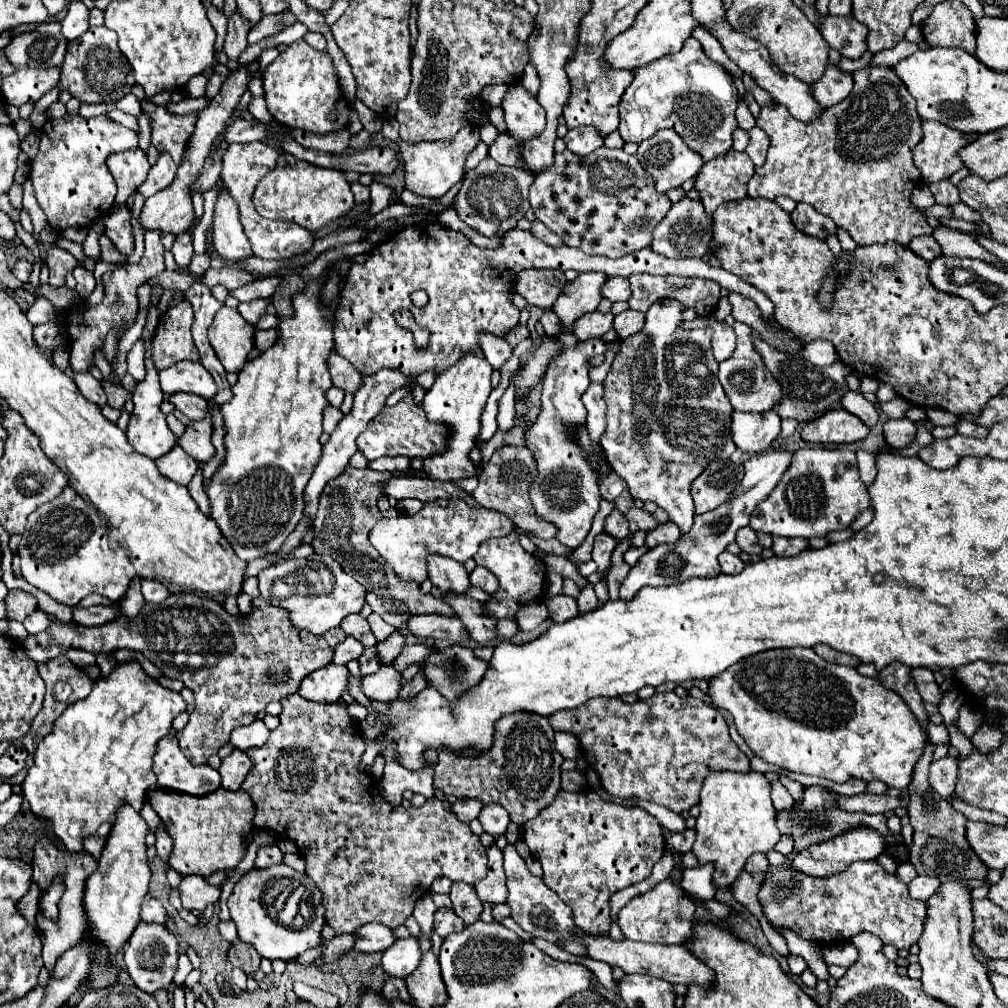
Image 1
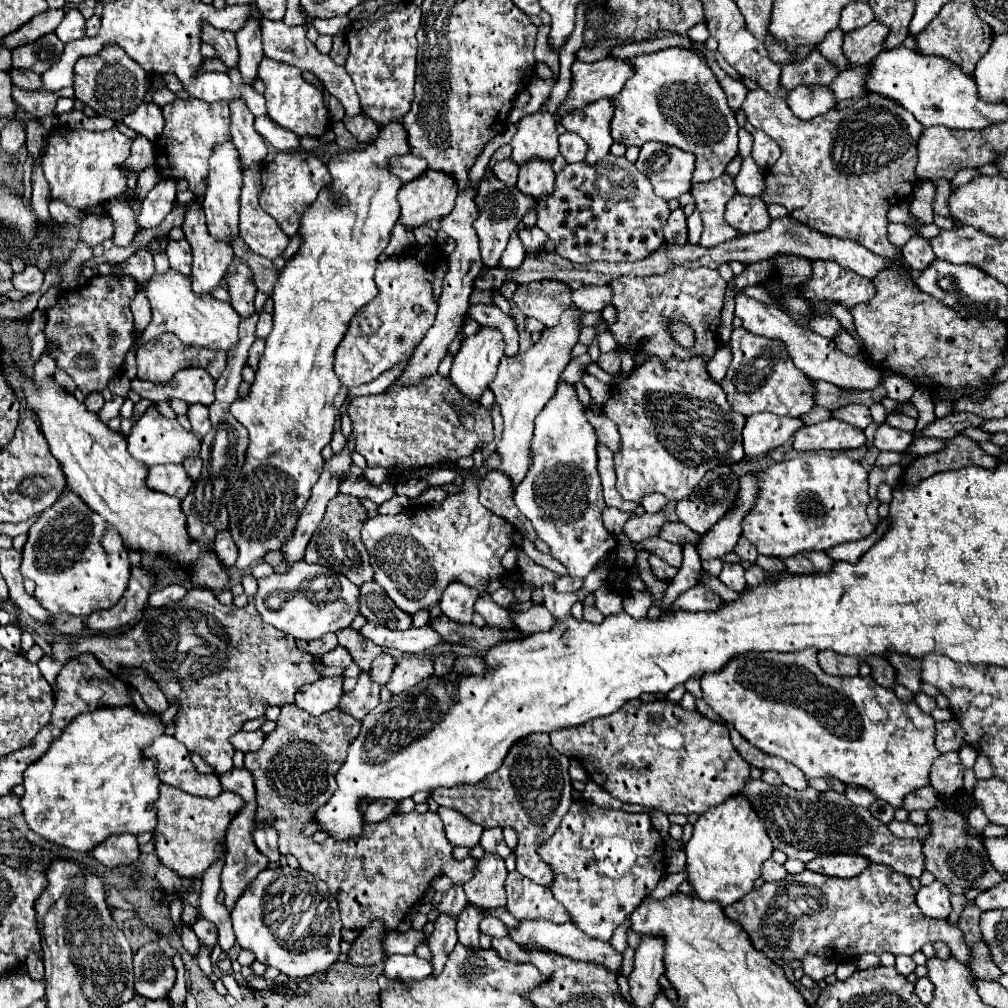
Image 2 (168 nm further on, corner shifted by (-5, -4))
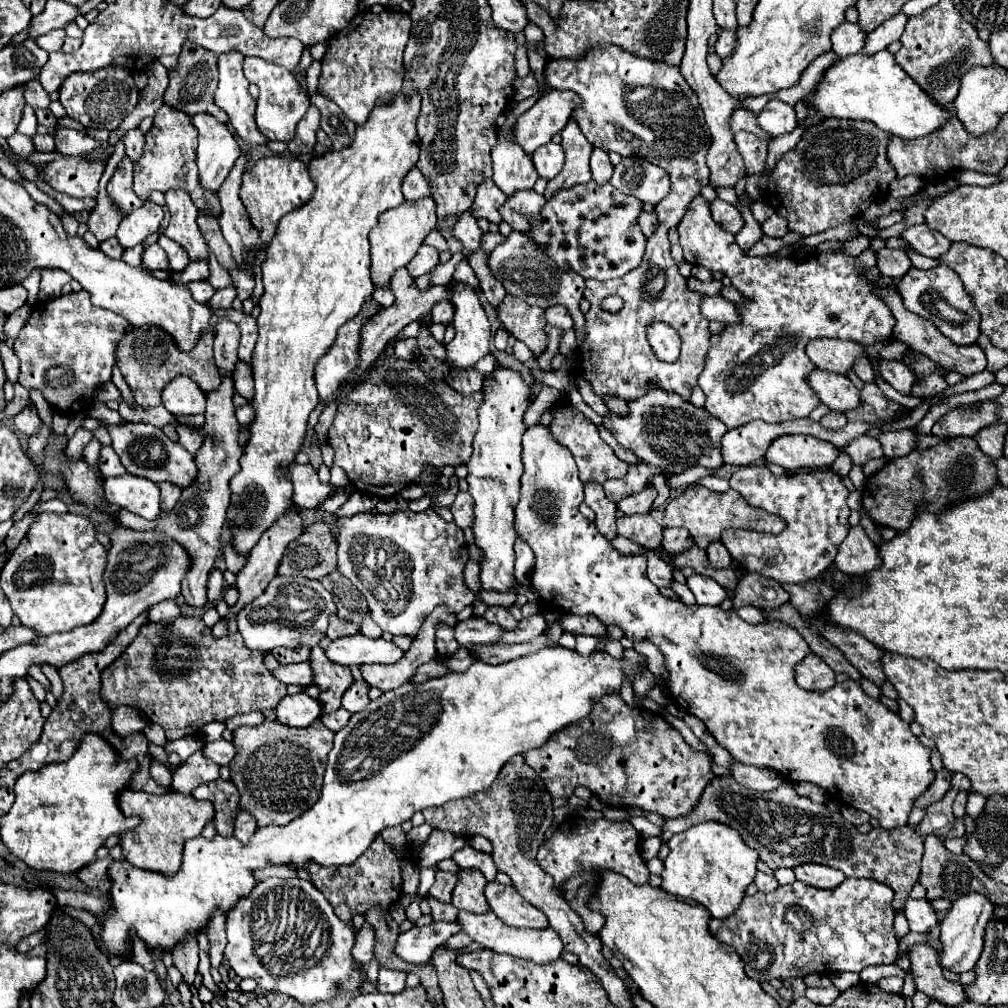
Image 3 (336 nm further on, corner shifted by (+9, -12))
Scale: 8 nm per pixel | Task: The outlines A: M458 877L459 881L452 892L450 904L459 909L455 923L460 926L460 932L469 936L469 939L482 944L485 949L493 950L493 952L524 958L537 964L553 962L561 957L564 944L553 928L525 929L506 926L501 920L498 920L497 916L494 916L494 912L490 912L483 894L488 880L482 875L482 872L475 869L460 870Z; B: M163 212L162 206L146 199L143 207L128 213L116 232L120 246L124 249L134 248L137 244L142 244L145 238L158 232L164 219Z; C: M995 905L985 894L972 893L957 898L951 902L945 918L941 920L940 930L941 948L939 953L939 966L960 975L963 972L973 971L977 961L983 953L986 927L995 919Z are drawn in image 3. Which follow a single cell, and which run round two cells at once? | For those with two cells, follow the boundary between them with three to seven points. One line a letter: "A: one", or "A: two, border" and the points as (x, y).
A: two, border (459, 910), (465, 909), (474, 913), (489, 911)
B: one
C: one

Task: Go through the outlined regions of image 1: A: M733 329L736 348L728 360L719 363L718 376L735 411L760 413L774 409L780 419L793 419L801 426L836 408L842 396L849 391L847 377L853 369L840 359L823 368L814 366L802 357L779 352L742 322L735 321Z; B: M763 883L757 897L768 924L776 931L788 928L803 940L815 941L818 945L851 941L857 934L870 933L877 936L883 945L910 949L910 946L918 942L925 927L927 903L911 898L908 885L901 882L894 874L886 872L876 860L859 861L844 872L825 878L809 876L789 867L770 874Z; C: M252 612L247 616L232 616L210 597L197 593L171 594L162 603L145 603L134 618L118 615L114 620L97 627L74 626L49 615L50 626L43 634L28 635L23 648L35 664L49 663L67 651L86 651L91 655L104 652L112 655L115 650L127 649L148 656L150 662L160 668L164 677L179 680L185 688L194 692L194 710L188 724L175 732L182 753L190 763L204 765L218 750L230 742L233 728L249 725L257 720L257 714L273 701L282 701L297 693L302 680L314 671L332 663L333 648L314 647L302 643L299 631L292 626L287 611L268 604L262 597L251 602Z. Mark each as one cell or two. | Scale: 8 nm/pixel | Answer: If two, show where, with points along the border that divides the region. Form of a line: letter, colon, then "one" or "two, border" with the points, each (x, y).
A: two, border (753, 331), (750, 335), (751, 340), (763, 364), (781, 387), (780, 402), (772, 408)
B: one
C: one

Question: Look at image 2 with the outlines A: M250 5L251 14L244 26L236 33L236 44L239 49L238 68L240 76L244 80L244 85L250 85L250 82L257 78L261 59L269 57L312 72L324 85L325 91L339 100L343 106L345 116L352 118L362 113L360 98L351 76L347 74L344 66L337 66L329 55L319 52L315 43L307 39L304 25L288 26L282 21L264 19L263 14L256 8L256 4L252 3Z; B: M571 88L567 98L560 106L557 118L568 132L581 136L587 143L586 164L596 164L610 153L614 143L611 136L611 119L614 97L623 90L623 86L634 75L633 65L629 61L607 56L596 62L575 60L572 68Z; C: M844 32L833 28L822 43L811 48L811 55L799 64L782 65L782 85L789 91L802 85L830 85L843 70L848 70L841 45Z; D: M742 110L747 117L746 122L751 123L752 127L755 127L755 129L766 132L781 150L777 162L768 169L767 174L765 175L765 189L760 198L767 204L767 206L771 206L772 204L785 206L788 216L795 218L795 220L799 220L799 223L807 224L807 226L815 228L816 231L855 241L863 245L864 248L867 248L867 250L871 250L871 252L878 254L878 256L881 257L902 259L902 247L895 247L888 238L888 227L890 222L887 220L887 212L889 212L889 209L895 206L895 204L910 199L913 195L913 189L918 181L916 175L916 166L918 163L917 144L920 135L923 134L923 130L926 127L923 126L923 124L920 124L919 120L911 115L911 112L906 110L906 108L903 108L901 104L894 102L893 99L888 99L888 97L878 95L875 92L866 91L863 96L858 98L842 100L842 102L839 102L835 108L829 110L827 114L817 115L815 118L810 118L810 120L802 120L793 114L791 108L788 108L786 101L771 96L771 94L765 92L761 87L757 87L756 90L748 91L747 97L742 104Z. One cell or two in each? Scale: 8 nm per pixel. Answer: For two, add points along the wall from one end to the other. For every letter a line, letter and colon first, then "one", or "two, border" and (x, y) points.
A: two, border (263, 18), (260, 29), (261, 46), (264, 56)
B: two, border (613, 97), (606, 96), (596, 99), (558, 118)
C: two, border (816, 46), (822, 55), (842, 70)
D: one

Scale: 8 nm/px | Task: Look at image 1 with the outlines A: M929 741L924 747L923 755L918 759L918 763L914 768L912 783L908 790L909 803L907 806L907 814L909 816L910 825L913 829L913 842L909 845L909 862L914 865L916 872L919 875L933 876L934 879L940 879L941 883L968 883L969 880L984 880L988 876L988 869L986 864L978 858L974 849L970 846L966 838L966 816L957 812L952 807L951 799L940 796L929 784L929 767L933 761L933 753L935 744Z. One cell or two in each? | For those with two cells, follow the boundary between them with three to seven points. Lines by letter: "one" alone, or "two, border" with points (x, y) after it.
A: one

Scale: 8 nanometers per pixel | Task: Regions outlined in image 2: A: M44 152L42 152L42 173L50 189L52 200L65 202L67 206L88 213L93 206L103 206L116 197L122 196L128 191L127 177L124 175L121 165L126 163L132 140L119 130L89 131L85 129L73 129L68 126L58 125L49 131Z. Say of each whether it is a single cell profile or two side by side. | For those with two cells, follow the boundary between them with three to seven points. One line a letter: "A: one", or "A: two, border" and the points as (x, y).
A: one

